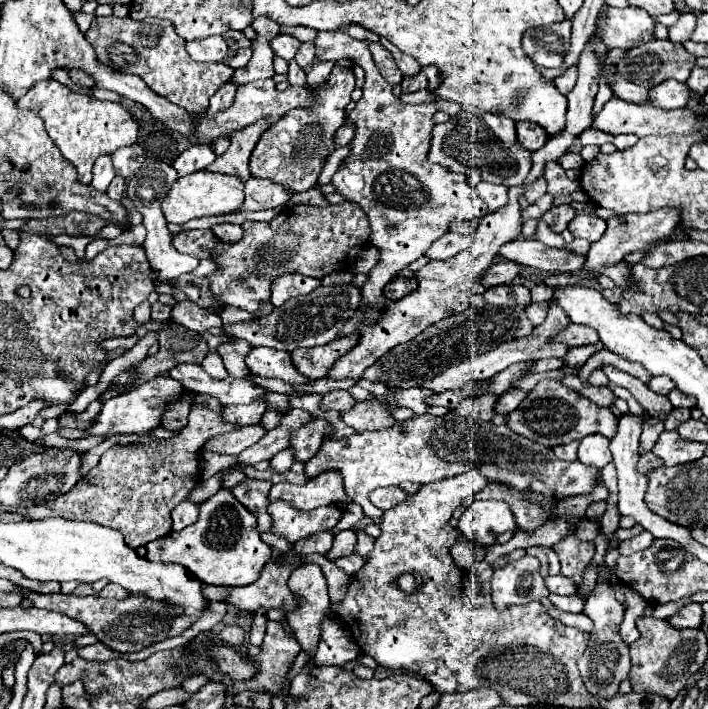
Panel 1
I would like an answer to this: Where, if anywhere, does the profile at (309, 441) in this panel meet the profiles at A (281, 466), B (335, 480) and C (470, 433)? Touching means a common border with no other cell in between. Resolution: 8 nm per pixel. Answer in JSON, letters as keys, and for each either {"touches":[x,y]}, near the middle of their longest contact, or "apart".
{"A":{"touches":[294,452]},"B":"apart","C":{"touches":[317,450]}}

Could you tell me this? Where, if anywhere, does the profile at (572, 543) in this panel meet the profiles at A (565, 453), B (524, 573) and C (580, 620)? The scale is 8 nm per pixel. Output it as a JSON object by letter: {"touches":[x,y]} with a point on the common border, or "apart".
{"A":"apart","B":"apart","C":"apart"}

